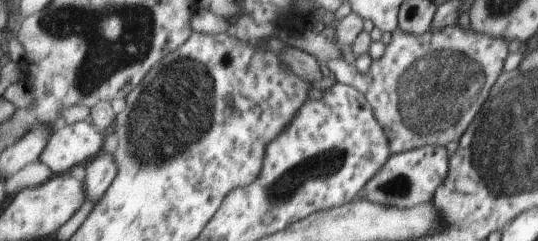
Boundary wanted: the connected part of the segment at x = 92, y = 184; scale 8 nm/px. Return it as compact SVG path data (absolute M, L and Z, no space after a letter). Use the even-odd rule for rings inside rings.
M112 152L101 153L101 157L88 162L86 168L85 202L99 199L109 189L119 171L118 161Z

